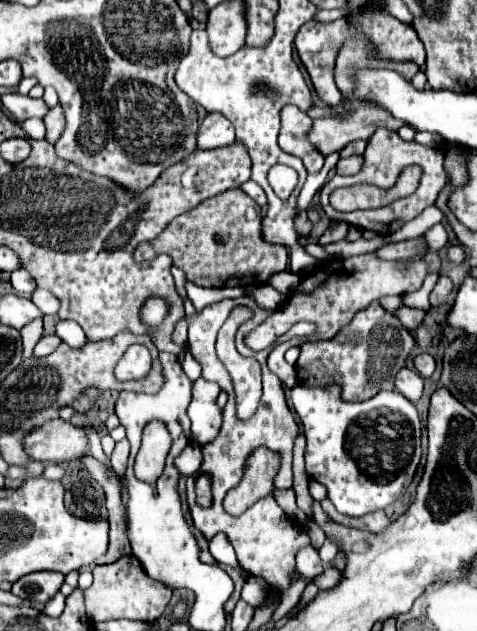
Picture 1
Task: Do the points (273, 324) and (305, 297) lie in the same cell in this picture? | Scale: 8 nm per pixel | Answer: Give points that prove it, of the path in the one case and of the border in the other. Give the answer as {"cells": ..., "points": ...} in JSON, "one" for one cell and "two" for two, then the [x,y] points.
{"cells":"one","points":[[290,314]]}

